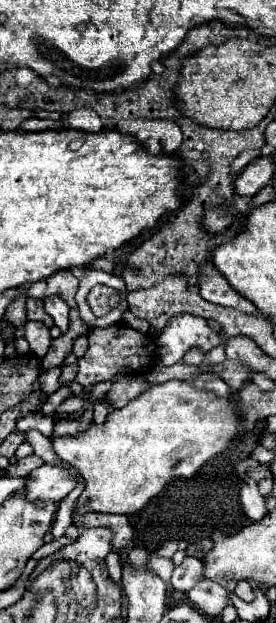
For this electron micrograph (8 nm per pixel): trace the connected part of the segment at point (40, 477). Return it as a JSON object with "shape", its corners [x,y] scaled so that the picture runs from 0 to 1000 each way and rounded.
{"shape":[[[163,745],[91,767],[91,803],[214,809],[264,783],[272,770],[236,751]]]}

